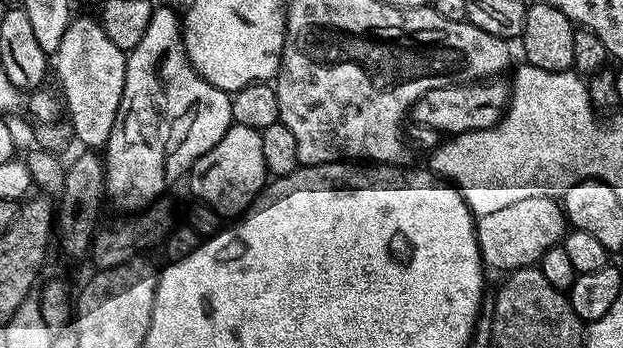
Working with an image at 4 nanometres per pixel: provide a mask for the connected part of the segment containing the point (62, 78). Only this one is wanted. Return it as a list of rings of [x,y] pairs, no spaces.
[[[75,16],[70,22],[68,31],[64,31],[64,39],[60,39],[60,47],[52,55],[52,73],[58,76],[58,85],[62,88],[61,100],[64,102],[64,113],[70,116],[70,129],[76,140],[90,151],[105,150],[108,139],[112,135],[112,127],[116,123],[118,104],[124,95],[124,79],[126,78],[126,53],[104,31],[101,20],[90,17]]]

